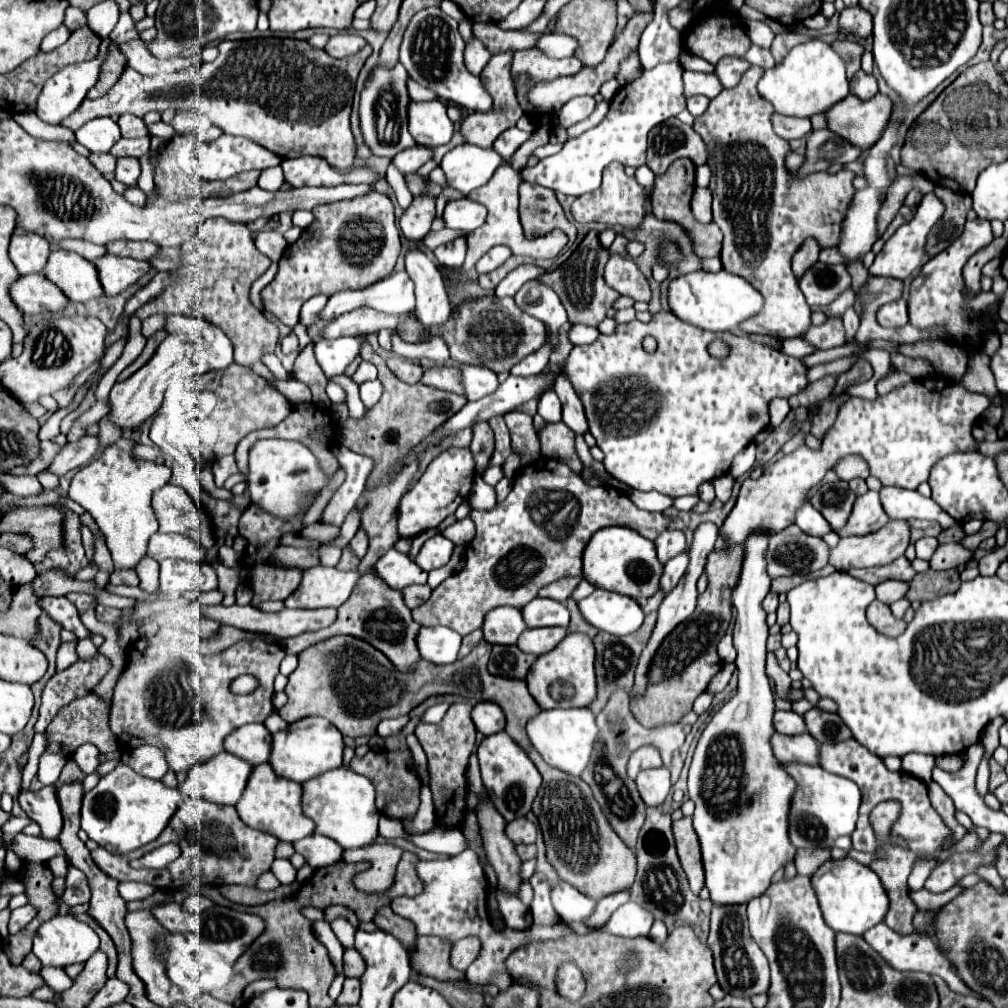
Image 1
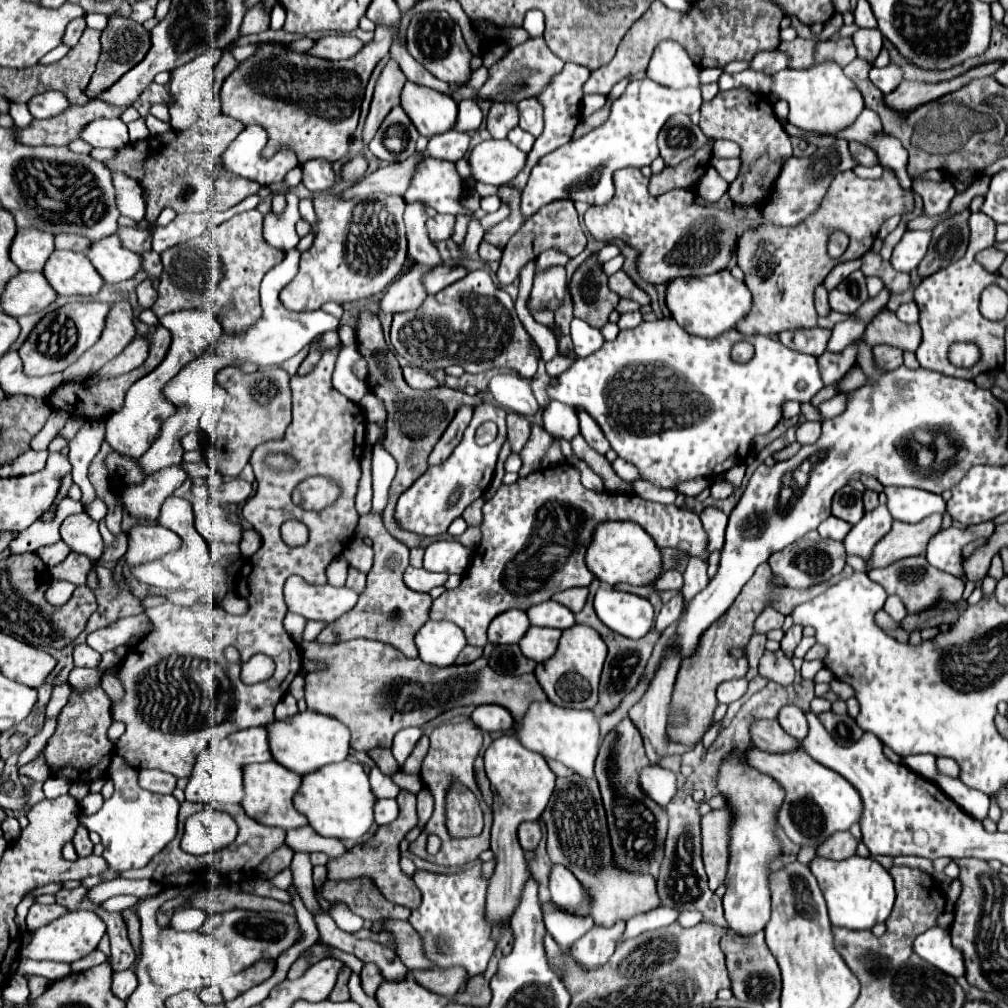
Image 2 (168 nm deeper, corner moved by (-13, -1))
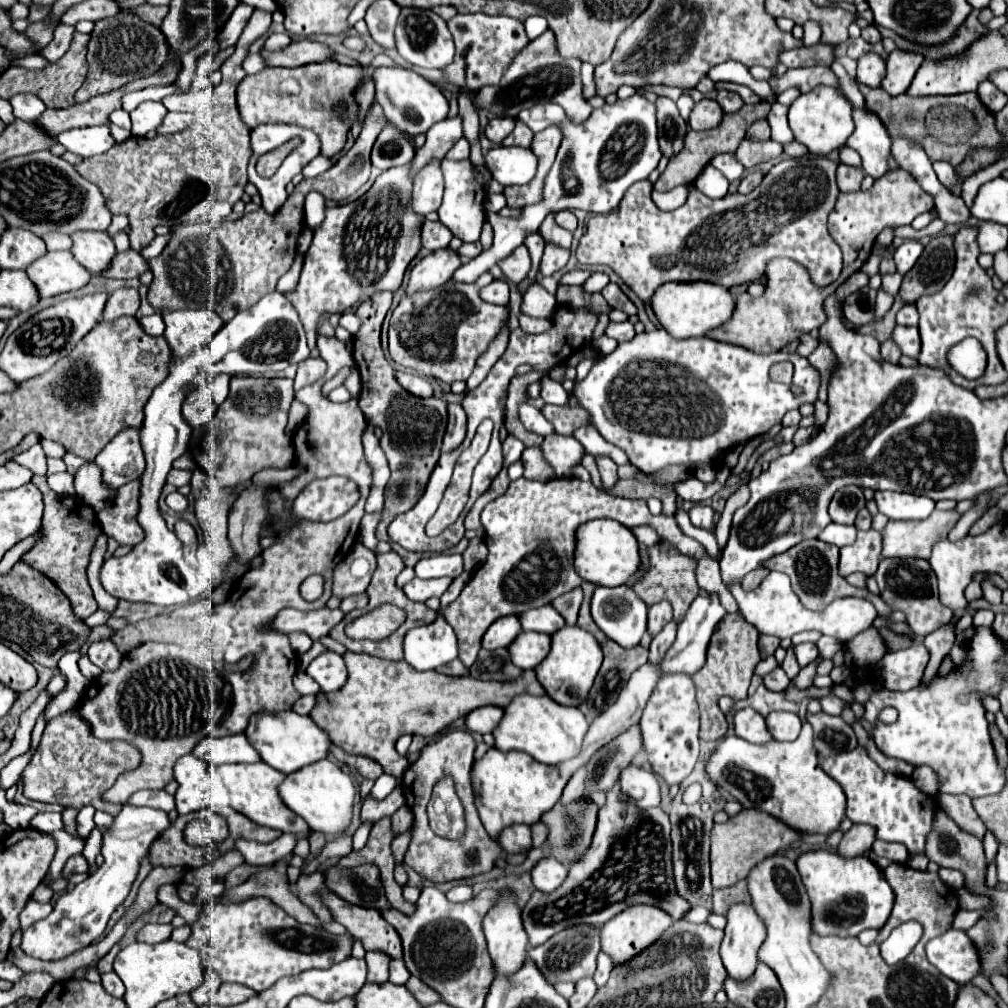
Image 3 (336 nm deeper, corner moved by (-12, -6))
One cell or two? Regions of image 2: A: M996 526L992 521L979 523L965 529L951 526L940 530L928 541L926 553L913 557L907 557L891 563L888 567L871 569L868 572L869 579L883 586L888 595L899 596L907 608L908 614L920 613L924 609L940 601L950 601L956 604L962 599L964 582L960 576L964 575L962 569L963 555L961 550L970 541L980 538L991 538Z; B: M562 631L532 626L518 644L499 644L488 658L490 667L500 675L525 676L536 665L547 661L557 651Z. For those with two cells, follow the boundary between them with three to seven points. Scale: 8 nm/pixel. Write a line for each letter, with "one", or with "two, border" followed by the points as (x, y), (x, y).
A: two, border (924, 555), (931, 565), (959, 577)
B: two, border (518, 643), (520, 650), (537, 663)

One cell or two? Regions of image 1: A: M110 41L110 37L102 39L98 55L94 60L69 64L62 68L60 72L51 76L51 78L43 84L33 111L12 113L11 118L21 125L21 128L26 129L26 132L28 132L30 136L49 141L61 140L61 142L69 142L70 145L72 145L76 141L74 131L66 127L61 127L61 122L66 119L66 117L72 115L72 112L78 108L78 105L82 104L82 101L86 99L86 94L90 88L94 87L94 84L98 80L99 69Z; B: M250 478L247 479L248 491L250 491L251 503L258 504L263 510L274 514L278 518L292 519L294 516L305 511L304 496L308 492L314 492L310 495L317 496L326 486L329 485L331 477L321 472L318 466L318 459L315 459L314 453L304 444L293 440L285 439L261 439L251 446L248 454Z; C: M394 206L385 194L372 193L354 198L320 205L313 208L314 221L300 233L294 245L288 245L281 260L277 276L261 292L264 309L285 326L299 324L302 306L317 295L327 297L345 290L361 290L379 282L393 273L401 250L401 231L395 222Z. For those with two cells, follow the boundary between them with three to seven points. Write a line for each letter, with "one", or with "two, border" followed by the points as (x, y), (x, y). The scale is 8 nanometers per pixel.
A: two, border (33, 110), (43, 121), (60, 125)
B: one
C: one

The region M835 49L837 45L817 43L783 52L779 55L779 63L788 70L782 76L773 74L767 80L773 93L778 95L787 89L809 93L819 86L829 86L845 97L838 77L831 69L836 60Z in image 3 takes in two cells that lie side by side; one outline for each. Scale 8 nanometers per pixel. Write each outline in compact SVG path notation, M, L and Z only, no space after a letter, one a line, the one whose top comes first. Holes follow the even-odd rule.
M817 43L814 46L805 46L787 50L779 55L779 63L786 68L801 68L810 66L831 66L836 60L837 45Z
M817 65L788 69L782 76L777 77L773 74L767 82L775 95L787 89L798 89L800 93L809 93L819 86L829 86L834 87L845 97L838 77L834 75L831 66Z

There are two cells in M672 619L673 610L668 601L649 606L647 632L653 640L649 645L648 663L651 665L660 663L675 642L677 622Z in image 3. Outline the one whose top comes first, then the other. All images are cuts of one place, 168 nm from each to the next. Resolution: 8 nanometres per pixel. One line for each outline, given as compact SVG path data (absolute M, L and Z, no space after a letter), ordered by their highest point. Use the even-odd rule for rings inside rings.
M668 601L659 602L649 606L648 609L648 634L652 637L658 635L662 631L666 623L670 623L673 619L673 610Z
M671 621L666 623L662 631L659 631L658 635L655 635L649 647L648 663L651 665L657 665L660 663L664 656L666 656L667 650L674 644L677 635L677 622Z

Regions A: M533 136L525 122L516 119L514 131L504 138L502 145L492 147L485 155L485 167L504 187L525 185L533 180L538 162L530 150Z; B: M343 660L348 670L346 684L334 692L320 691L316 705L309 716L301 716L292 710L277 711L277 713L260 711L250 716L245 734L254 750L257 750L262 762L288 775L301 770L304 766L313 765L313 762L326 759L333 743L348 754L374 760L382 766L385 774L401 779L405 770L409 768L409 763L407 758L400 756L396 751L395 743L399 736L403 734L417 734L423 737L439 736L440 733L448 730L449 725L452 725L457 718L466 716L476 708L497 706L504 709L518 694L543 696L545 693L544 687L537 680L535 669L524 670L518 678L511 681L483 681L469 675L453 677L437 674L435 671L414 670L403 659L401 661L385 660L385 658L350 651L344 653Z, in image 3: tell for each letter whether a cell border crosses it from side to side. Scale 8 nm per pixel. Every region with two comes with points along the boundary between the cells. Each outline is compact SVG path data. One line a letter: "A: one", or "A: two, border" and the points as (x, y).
A: two, border (502, 145), (521, 145), (529, 148)
B: two, border (309, 716), (328, 735), (331, 742)

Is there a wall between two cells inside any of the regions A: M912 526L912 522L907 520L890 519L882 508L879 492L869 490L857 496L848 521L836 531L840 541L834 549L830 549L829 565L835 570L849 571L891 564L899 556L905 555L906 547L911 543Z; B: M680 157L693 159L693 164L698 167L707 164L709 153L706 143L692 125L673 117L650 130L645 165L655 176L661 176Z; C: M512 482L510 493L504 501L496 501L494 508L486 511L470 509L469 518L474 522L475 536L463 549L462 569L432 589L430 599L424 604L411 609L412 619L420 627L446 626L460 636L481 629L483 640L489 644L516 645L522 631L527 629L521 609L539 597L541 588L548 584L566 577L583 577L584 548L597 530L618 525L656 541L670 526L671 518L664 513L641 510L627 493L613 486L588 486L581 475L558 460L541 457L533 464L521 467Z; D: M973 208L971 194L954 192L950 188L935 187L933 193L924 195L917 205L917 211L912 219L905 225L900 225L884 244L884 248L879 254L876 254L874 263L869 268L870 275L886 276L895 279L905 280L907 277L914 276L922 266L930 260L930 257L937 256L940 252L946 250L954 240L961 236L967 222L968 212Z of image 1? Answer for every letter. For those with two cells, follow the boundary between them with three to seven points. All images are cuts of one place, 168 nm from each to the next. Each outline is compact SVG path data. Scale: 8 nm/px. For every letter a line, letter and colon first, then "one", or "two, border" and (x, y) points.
A: two, border (890, 520), (870, 533), (849, 535), (840, 539)
B: one
C: two, border (520, 609), (510, 605), (497, 605), (483, 617), (481, 628)
D: two, border (932, 193), (943, 203), (944, 210), (931, 226), (925, 239), (924, 250), (929, 257)

